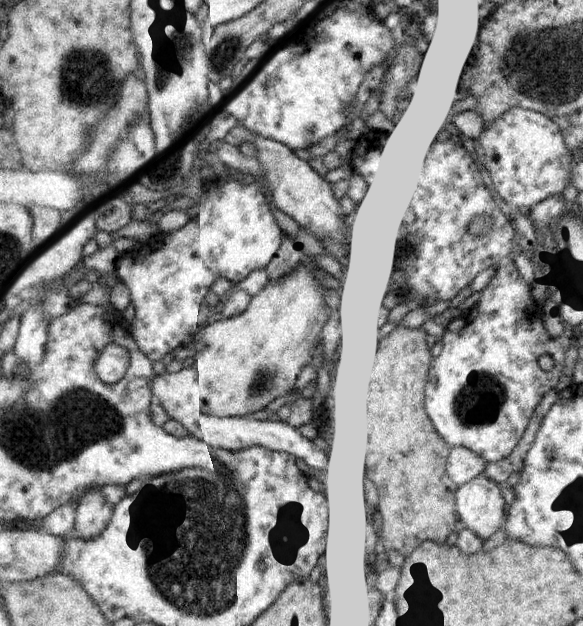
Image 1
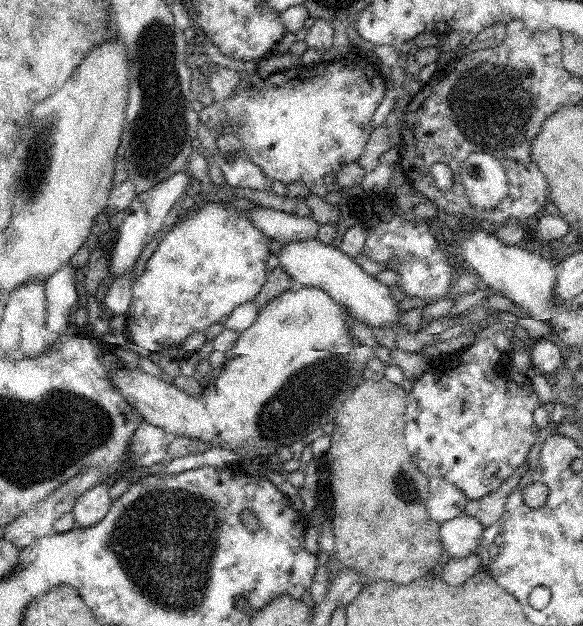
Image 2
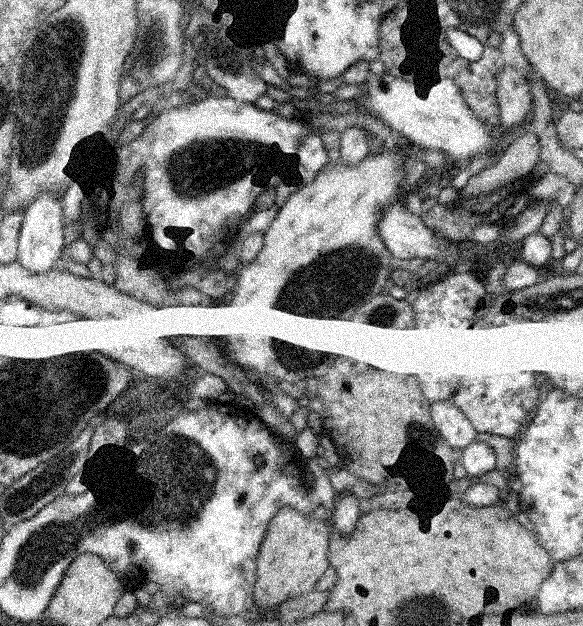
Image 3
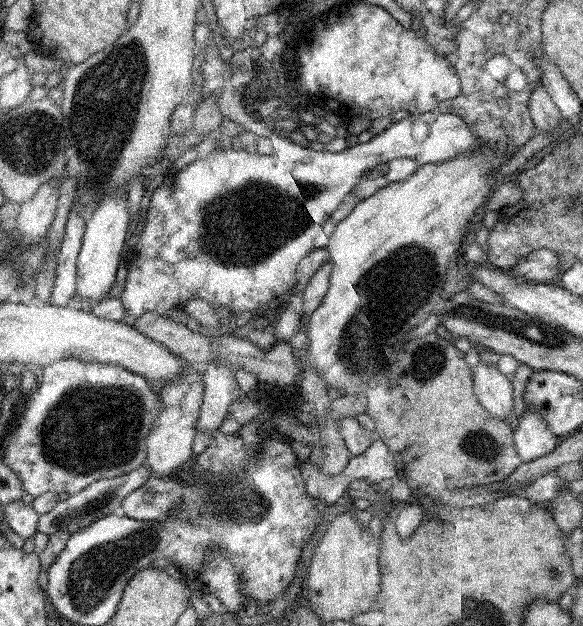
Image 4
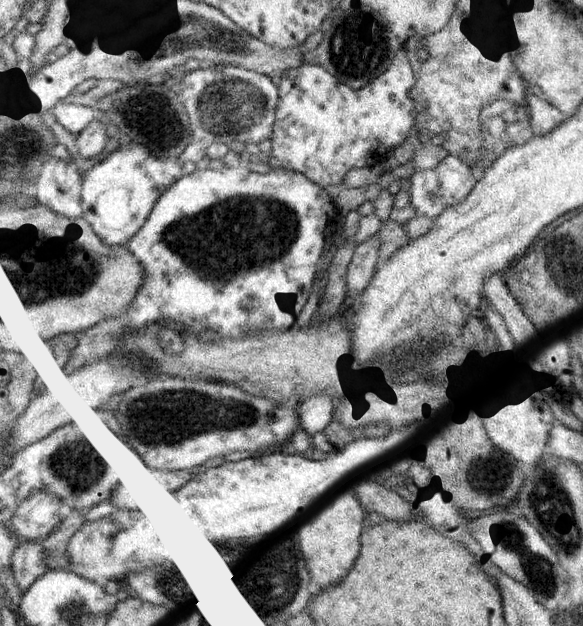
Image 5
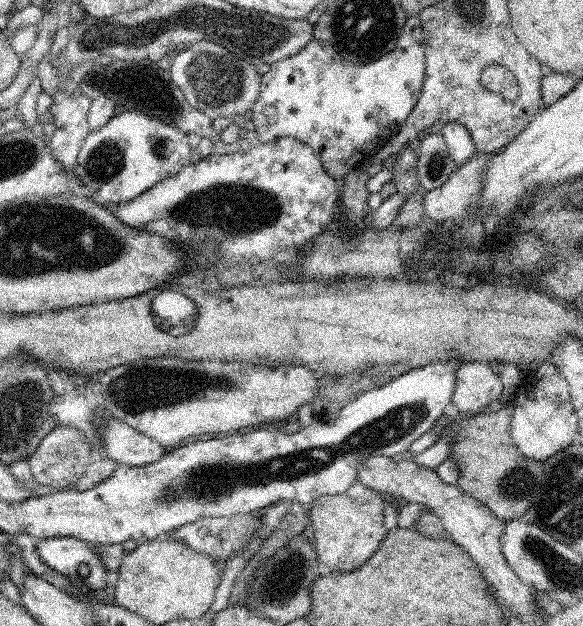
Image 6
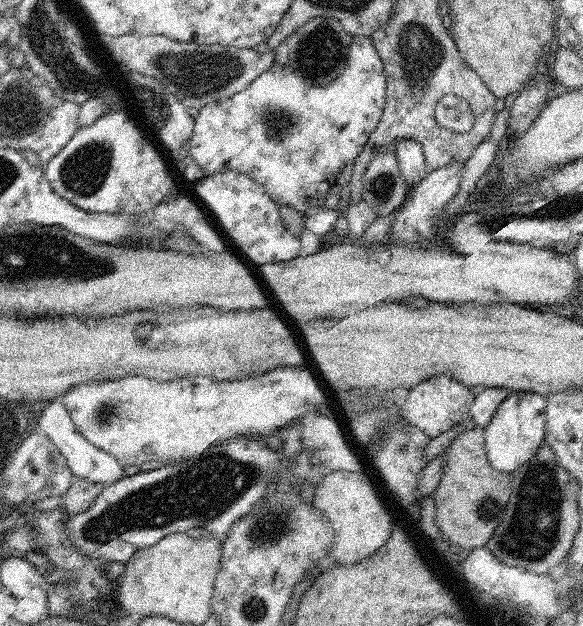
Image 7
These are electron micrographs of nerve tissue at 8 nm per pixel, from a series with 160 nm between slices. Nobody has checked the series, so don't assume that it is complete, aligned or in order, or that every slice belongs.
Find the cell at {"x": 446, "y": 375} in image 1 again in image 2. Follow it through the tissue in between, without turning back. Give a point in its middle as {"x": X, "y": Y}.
{"x": 473, "y": 410}

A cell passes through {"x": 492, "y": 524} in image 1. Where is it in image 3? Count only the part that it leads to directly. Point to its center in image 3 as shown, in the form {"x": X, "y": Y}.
{"x": 479, "y": 458}

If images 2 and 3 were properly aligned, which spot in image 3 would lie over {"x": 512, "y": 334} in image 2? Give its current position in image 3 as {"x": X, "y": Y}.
{"x": 500, "y": 232}

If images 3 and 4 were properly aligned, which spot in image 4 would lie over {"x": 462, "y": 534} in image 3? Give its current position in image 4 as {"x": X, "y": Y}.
{"x": 504, "y": 538}

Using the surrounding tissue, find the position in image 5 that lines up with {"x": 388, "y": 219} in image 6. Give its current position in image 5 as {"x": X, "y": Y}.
{"x": 392, "y": 241}

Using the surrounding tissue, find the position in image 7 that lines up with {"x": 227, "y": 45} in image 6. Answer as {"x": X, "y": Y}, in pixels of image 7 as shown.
{"x": 165, "y": 86}

